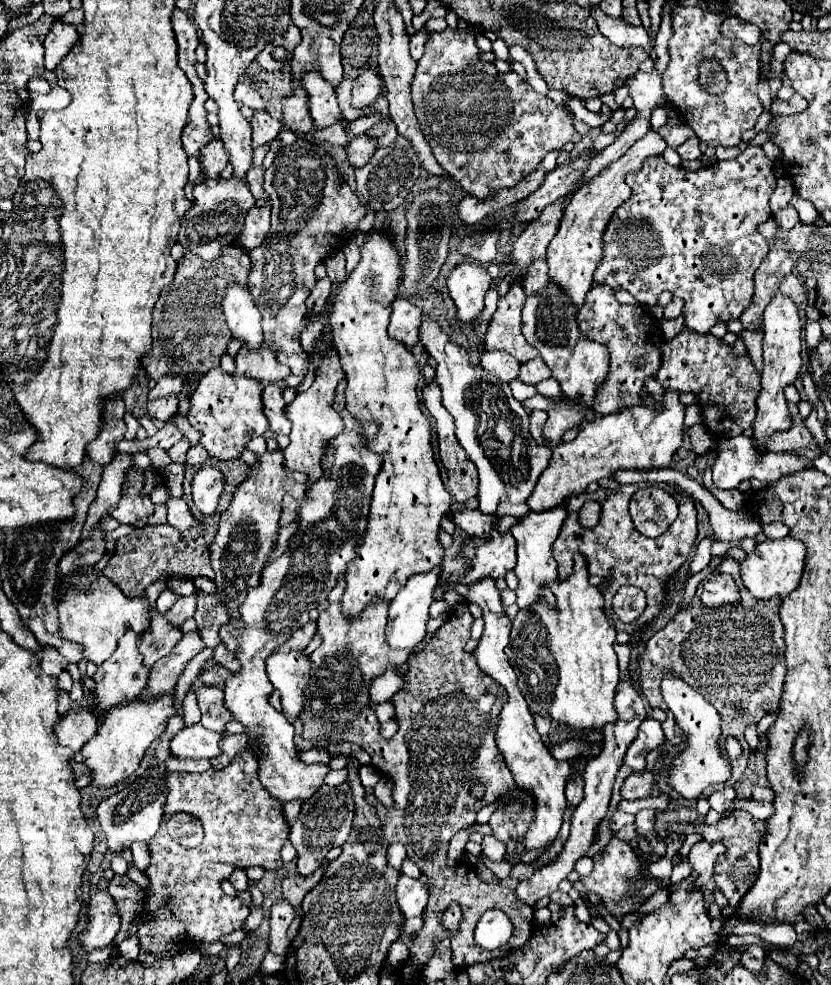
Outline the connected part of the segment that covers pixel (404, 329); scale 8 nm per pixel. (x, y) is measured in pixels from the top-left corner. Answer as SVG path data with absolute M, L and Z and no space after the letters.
M398 296L392 302L392 320L388 326L388 336L402 342L406 348L414 348L420 342L418 338L420 324L422 324L420 308L410 304L410 300L406 300L404 296Z

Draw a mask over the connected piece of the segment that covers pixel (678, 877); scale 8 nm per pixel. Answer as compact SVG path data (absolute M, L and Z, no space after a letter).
M688 859L684 860L681 864L674 866L670 877L671 884L676 884L686 879L691 874L691 871Z

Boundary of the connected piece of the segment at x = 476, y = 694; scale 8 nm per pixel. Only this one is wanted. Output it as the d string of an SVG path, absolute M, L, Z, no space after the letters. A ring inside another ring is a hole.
M456 604L448 612L446 622L434 632L434 638L420 652L410 656L406 672L408 684L392 698L396 720L400 726L394 738L384 740L378 734L376 722L372 722L372 708L364 708L364 712L360 712L360 720L352 720L352 728L342 728L338 738L332 738L336 742L358 744L372 756L372 766L380 774L386 774L394 780L394 804L390 808L386 808L378 800L374 800L372 804L376 806L378 818L384 824L384 840L388 844L402 842L408 850L408 856L428 876L430 900L424 910L424 926L416 934L414 946L410 948L412 960L416 964L428 962L434 952L434 944L440 942L440 938L452 940L456 968L472 966L476 962L488 962L504 954L502 950L524 946L534 922L532 908L520 902L506 886L498 884L496 880L482 882L471 864L468 867L464 863L454 867L446 866L450 838L458 830L474 824L480 808L492 804L498 796L514 788L512 774L508 772L504 756L500 756L500 750L494 742L496 726L500 722L500 708L504 706L506 696L500 684L496 684L496 680L492 680L490 676L484 676L484 672L480 672L476 664L476 658L464 650L470 638L472 622L474 618L470 616L468 606ZM466 720L474 734L466 734ZM470 778L476 778L486 786L484 800L470 798ZM452 902L460 904L462 908L462 922L456 934L446 932L446 928L442 926L442 912ZM492 908L502 910L514 924L510 942L496 952L482 950L474 942L474 928L480 916Z

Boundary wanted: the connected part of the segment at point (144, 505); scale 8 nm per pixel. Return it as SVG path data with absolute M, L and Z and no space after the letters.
M130 470L124 484L124 494L118 506L110 510L110 516L116 518L120 524L132 524L136 528L146 526L146 518L154 512L154 504L148 496L140 496L144 474L142 470Z

